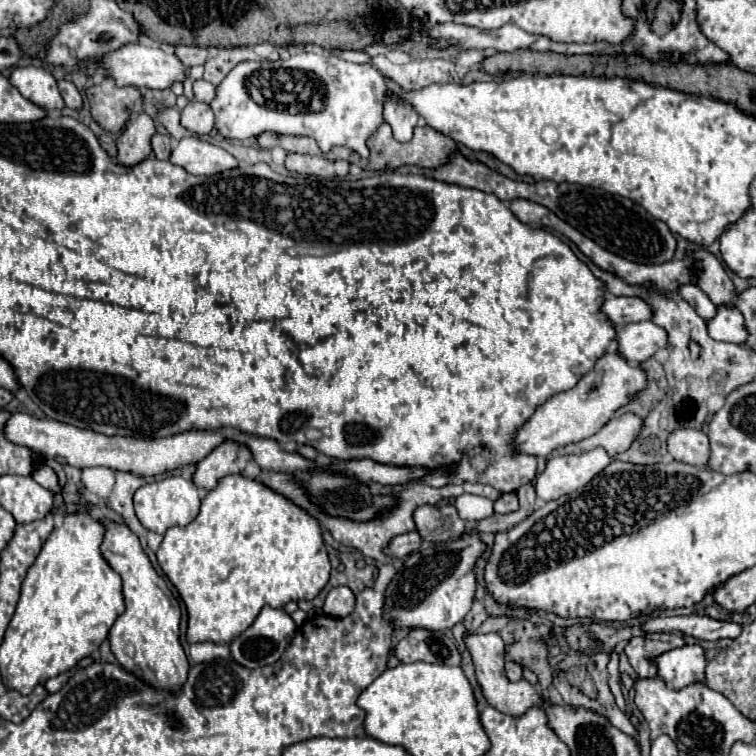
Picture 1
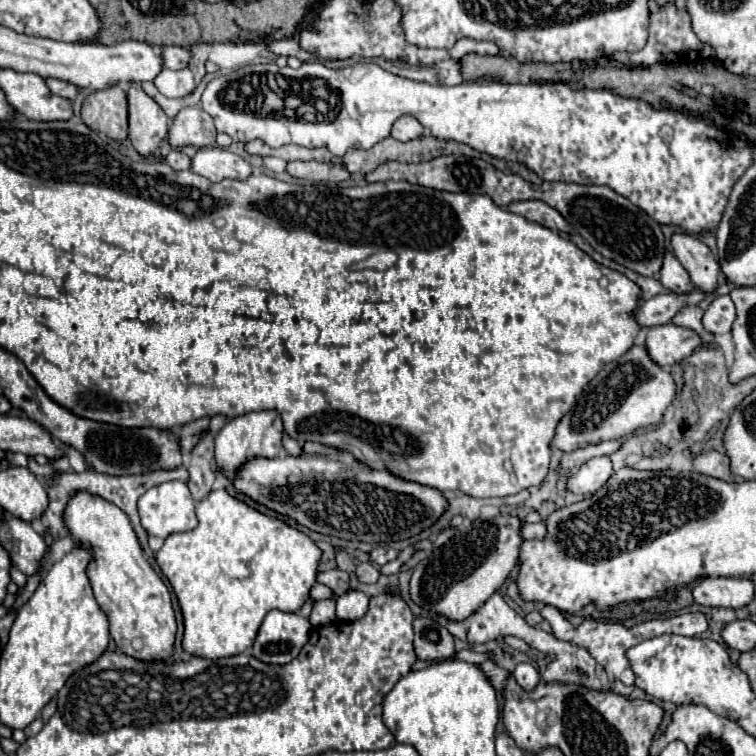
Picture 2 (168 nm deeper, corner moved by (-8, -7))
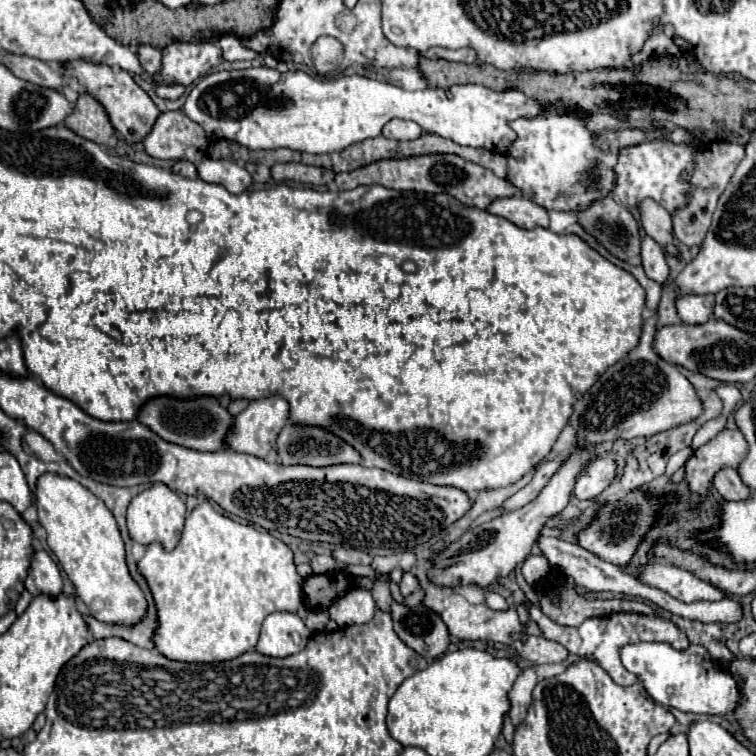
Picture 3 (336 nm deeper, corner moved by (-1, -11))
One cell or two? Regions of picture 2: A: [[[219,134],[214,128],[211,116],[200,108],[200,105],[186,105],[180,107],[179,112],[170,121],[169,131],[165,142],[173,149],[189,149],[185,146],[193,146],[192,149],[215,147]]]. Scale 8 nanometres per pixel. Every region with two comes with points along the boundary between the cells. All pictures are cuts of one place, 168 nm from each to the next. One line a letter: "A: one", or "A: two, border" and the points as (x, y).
A: one

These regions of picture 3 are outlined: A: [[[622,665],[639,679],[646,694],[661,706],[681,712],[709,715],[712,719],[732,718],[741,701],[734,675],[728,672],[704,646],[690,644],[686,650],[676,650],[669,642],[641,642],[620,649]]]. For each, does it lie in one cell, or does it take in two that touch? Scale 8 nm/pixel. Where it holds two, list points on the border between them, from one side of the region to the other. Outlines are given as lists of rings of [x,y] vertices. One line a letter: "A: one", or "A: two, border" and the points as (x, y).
A: one

